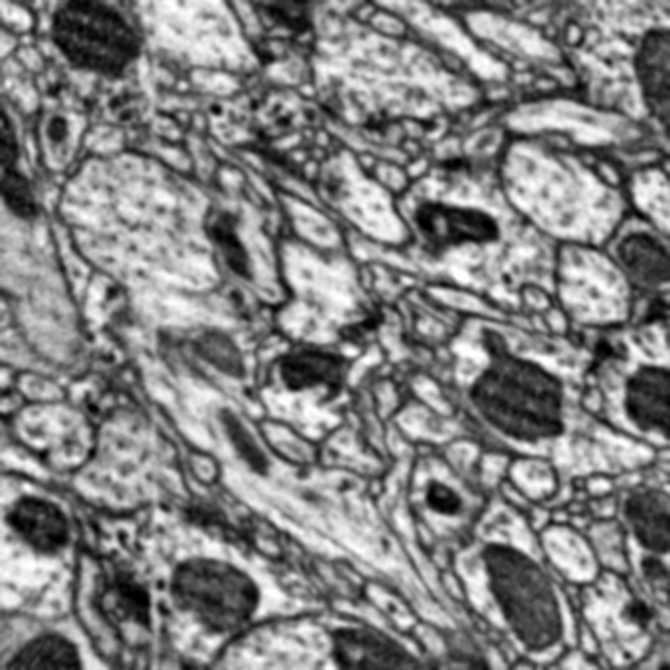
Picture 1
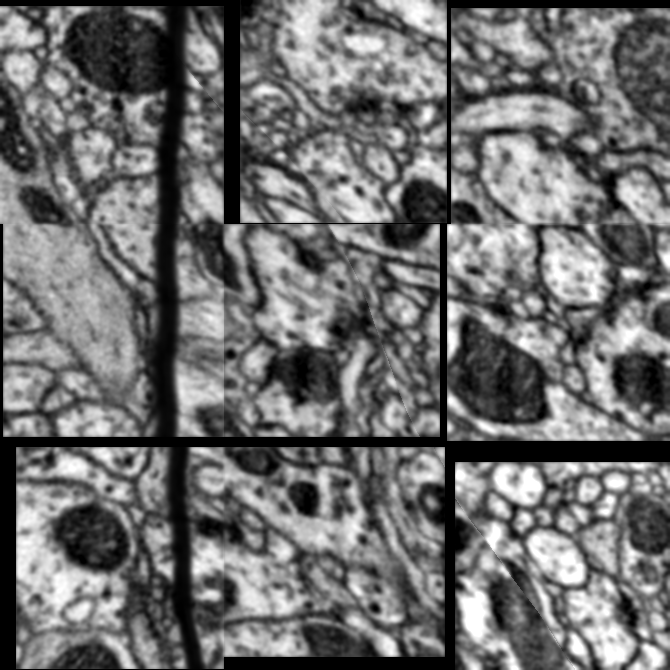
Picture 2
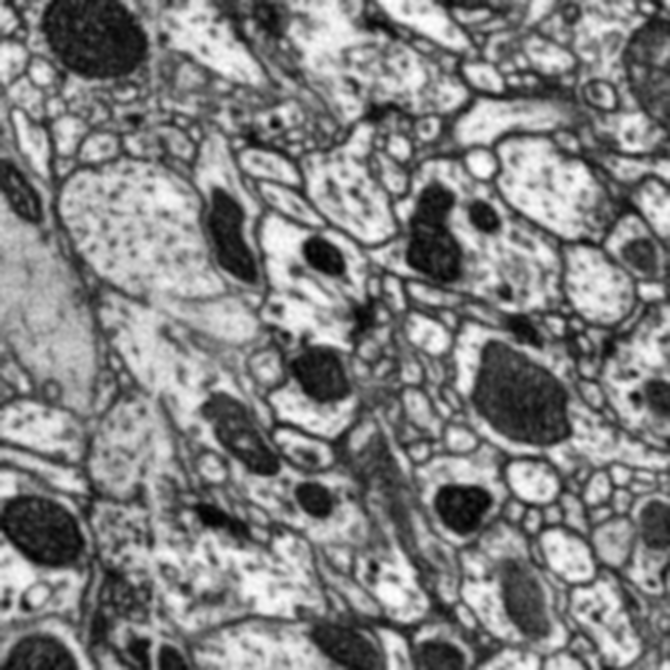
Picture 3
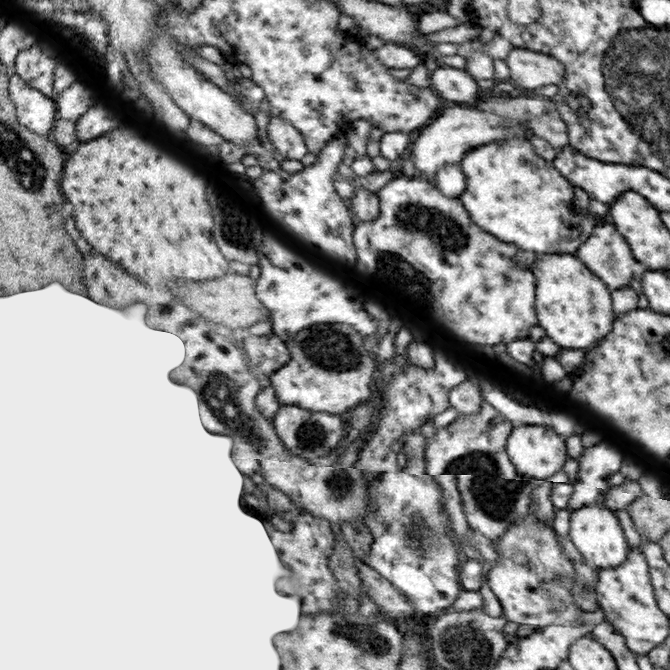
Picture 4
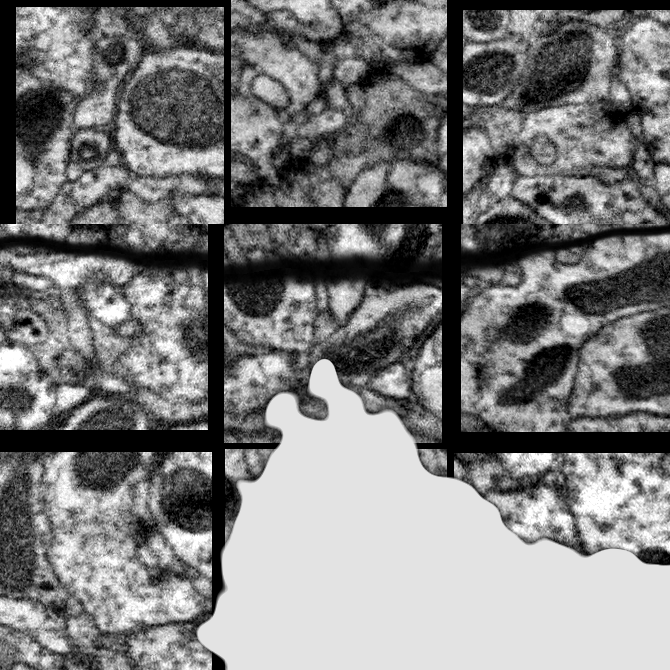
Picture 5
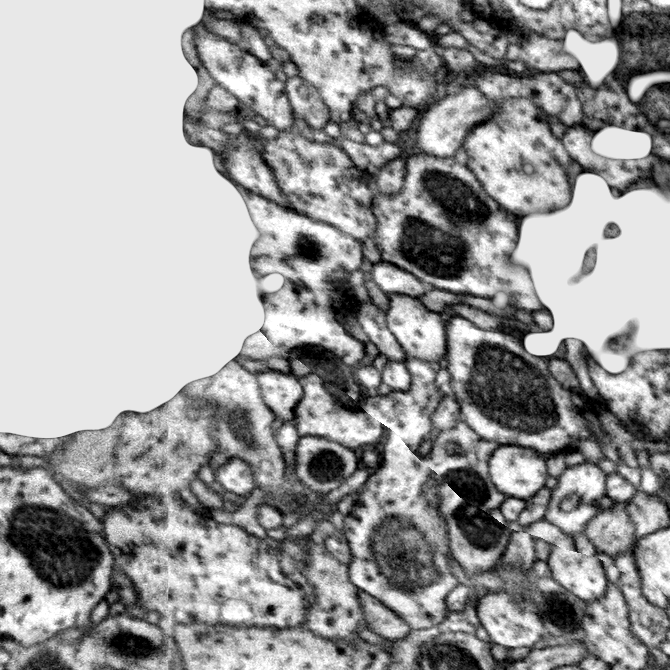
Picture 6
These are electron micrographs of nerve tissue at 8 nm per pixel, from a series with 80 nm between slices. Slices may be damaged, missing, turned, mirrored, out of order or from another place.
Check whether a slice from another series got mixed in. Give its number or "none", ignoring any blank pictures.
5

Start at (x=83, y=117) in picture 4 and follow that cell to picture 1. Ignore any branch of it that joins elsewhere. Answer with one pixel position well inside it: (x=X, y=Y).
(x=99, y=139)

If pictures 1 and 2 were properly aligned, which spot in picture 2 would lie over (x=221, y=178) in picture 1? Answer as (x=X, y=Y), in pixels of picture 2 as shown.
(x=201, y=197)

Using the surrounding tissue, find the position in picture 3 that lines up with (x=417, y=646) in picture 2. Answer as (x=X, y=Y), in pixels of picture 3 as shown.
(x=433, y=646)

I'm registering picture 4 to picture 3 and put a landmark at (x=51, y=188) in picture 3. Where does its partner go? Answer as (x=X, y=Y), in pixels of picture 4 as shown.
(x=55, y=159)

